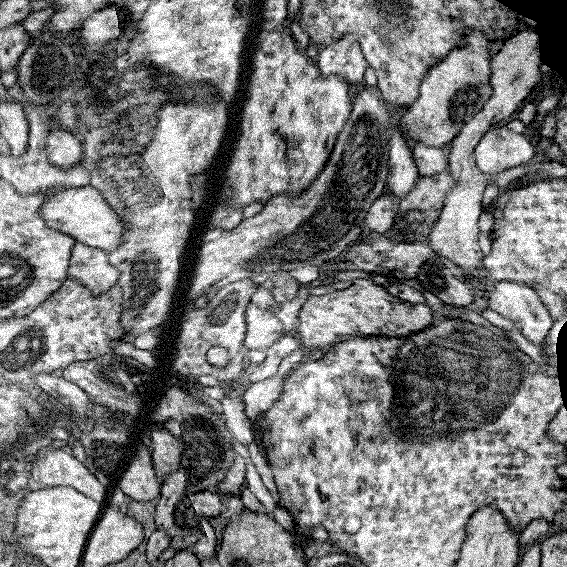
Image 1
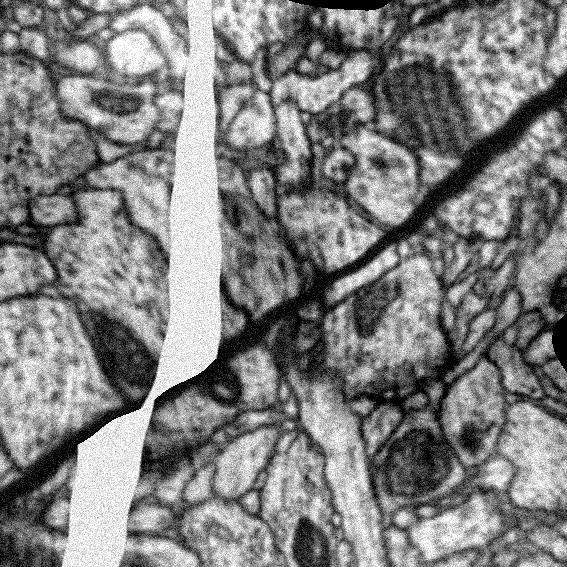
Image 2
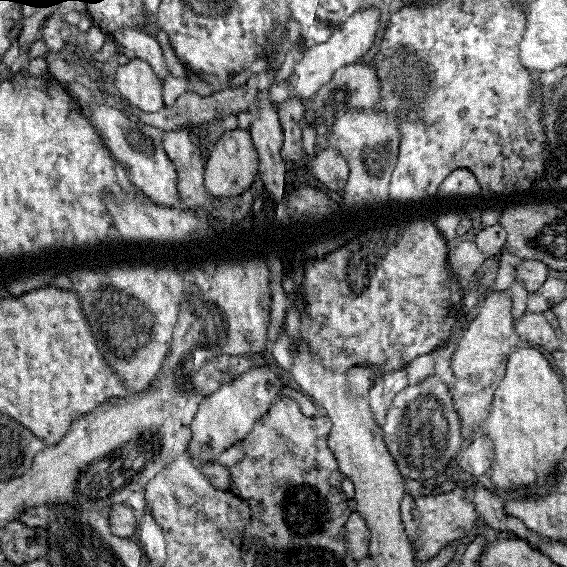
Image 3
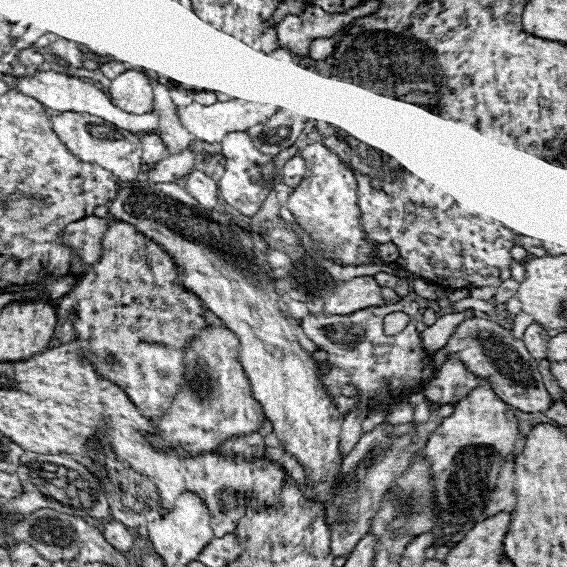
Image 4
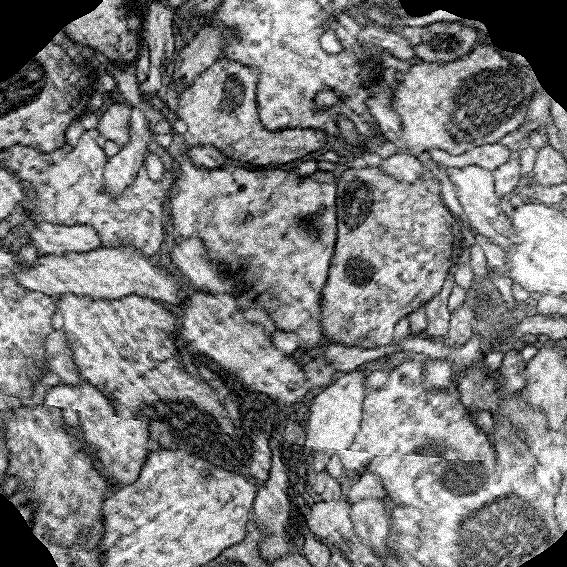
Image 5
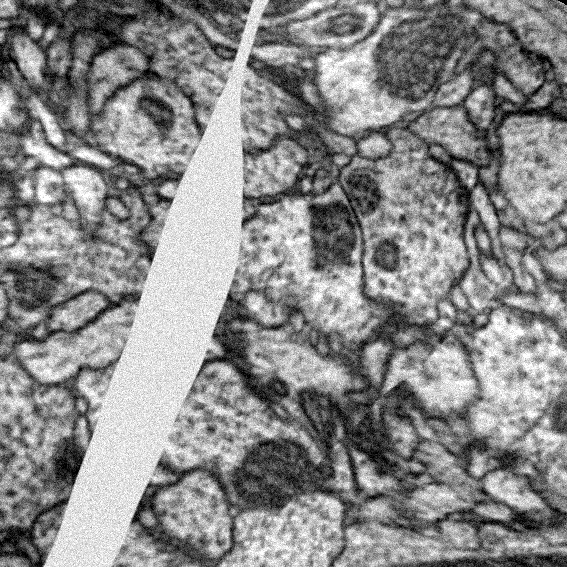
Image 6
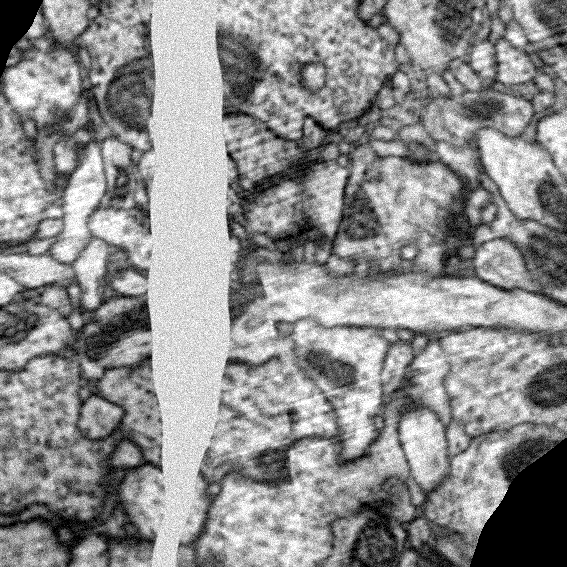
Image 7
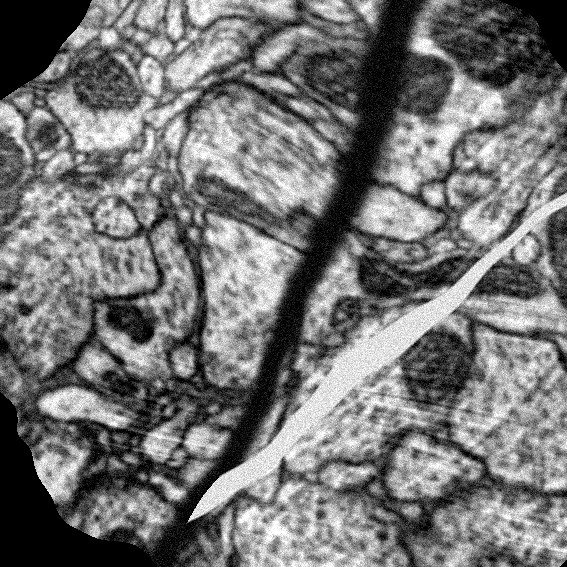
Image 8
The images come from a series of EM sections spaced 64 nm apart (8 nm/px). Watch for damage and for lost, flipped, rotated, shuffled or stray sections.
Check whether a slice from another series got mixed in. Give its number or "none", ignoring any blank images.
none

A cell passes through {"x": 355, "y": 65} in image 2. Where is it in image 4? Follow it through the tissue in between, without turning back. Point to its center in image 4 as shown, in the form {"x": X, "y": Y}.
{"x": 211, "y": 124}

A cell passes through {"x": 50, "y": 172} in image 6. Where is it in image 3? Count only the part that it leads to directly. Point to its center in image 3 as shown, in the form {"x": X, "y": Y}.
{"x": 268, "y": 136}

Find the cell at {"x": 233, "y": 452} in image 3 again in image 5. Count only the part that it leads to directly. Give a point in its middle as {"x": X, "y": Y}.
{"x": 368, "y": 486}

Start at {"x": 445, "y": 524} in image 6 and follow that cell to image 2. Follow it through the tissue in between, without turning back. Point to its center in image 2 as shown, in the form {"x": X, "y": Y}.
{"x": 153, "y": 518}

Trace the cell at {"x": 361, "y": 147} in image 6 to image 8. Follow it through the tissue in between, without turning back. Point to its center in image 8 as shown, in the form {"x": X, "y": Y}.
{"x": 174, "y": 133}

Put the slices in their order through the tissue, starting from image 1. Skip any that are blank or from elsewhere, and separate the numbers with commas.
1, 4, 7, 2, 3, 8, 5, 6

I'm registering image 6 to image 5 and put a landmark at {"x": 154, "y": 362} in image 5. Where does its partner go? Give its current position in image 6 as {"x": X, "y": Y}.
{"x": 245, "y": 416}

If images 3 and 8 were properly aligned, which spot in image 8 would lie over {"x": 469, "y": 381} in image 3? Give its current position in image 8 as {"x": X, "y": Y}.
{"x": 252, "y": 42}

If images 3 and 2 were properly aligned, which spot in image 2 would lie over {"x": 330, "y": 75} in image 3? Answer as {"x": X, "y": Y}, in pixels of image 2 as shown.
{"x": 340, "y": 94}

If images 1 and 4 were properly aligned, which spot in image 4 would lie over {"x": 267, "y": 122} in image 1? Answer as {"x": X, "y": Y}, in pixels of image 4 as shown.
{"x": 136, "y": 314}

